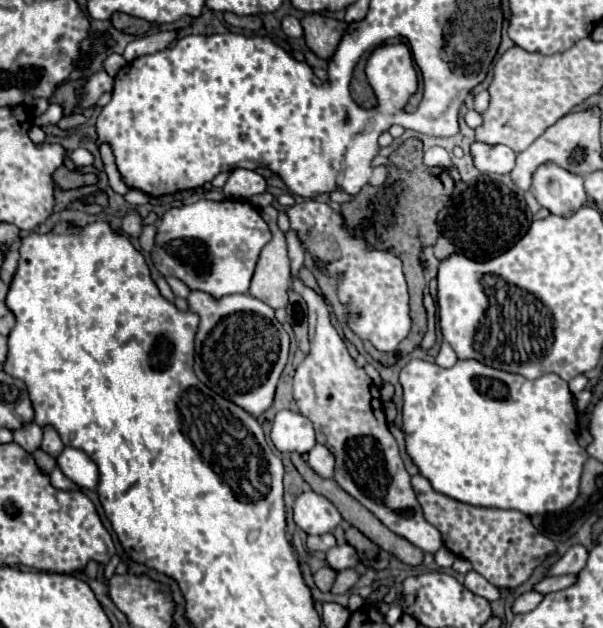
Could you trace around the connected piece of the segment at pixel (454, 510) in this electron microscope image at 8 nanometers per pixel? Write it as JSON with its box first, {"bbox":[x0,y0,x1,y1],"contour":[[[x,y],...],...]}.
{"bbox":[412,474,556,588],"contour":[[[420,474],[412,476],[412,486],[416,490],[426,520],[440,530],[444,546],[452,554],[470,560],[474,570],[496,588],[516,588],[524,584],[532,576],[536,566],[540,566],[548,556],[556,554],[556,542],[544,536],[532,524],[530,516],[522,512],[462,504],[454,498],[438,494],[432,484]]]}

